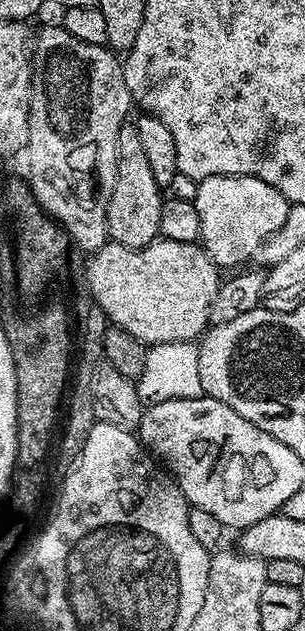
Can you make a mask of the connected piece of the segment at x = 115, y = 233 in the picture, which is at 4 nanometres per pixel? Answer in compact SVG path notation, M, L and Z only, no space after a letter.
M124 122L119 135L119 177L107 207L107 230L110 239L130 248L144 248L146 244L152 244L160 235L161 206L164 199L164 193L153 174L153 166L149 166L145 146L141 146L141 138L134 123Z

